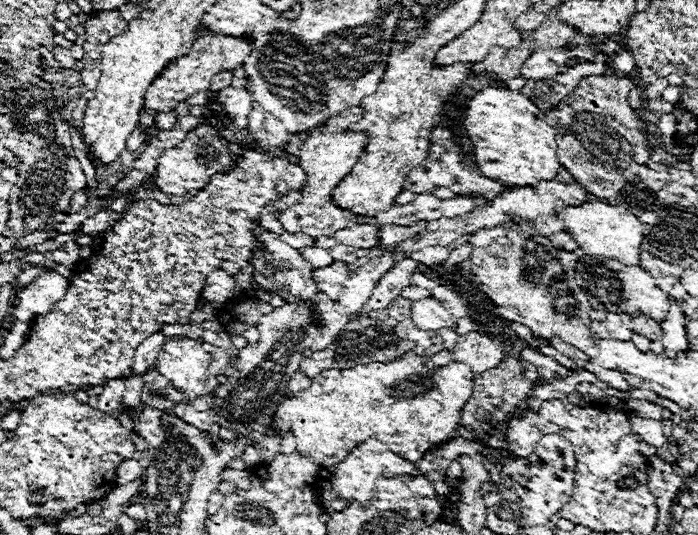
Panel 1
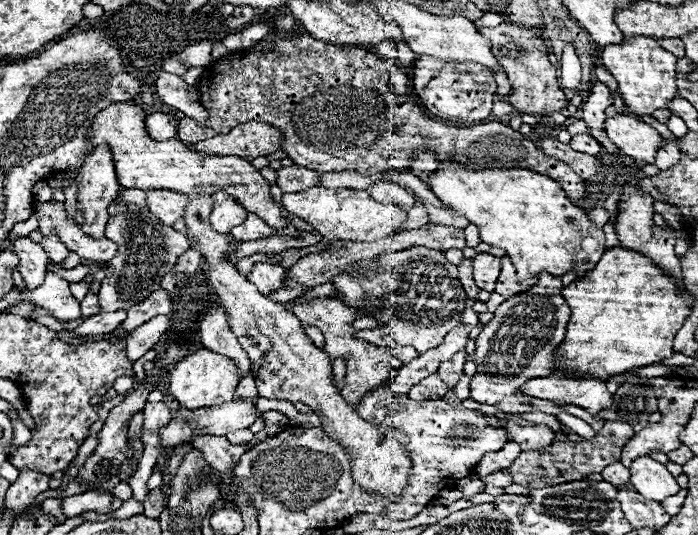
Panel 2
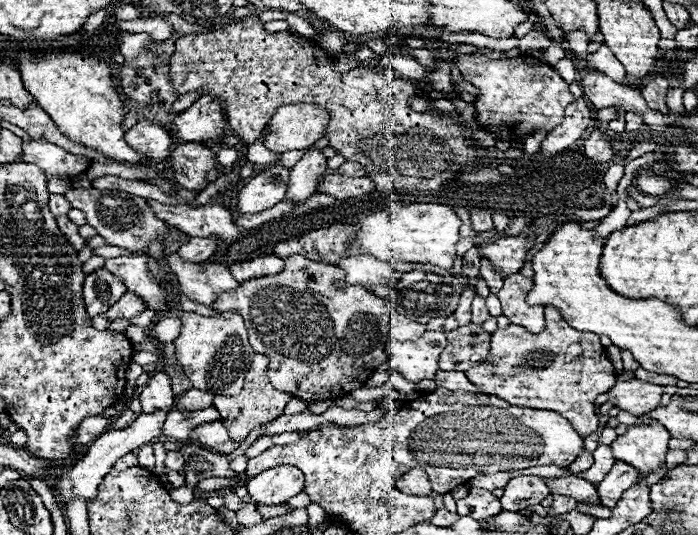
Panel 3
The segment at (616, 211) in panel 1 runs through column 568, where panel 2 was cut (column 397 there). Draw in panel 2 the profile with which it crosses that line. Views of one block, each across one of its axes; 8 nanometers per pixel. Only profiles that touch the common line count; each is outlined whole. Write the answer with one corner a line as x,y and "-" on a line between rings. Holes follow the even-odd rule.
310,188
304,192
284,194
282,204
286,210
306,222
310,222
328,240
380,240
392,232
400,232
406,222
406,214
394,204
382,204
372,200
366,190
334,190
334,188

